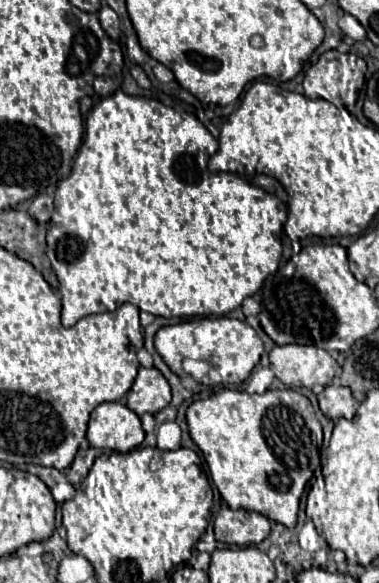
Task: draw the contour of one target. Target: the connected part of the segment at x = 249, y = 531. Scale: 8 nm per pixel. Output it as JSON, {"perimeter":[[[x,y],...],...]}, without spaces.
{"perimeter":[[[222,503],[214,520],[214,533],[218,541],[228,545],[254,545],[270,535],[270,521],[256,511],[232,511]]]}

